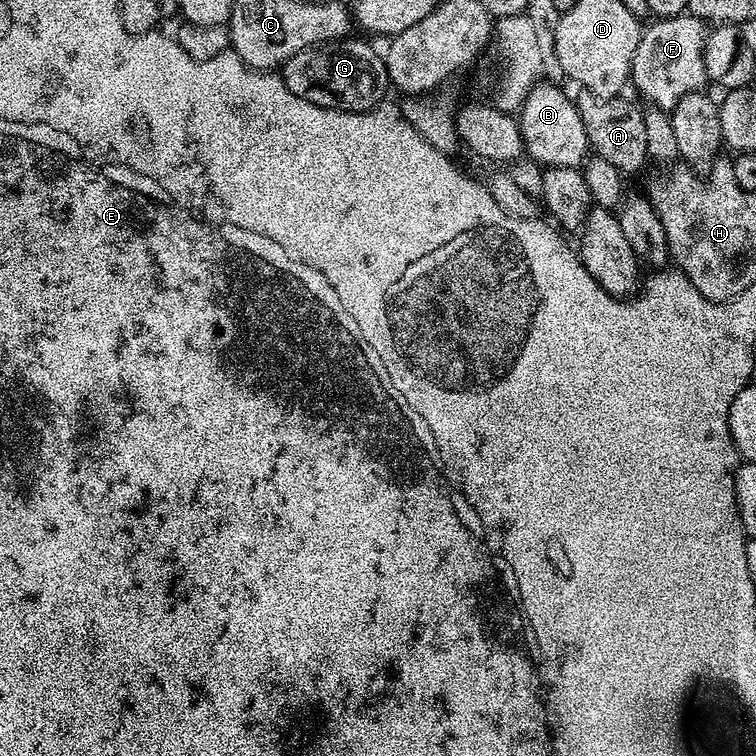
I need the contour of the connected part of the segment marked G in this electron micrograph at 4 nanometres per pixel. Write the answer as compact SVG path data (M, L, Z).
M352 39L307 48L290 57L278 72L286 90L319 108L343 112L368 112L375 108L385 99L384 91L389 91L388 69L379 51L376 53L364 40Z

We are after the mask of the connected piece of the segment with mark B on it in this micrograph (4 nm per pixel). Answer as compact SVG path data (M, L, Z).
M537 82L529 90L524 107L518 113L524 150L527 159L536 161L544 168L580 168L589 159L590 145L575 99L571 95L568 97L560 87L556 82Z

